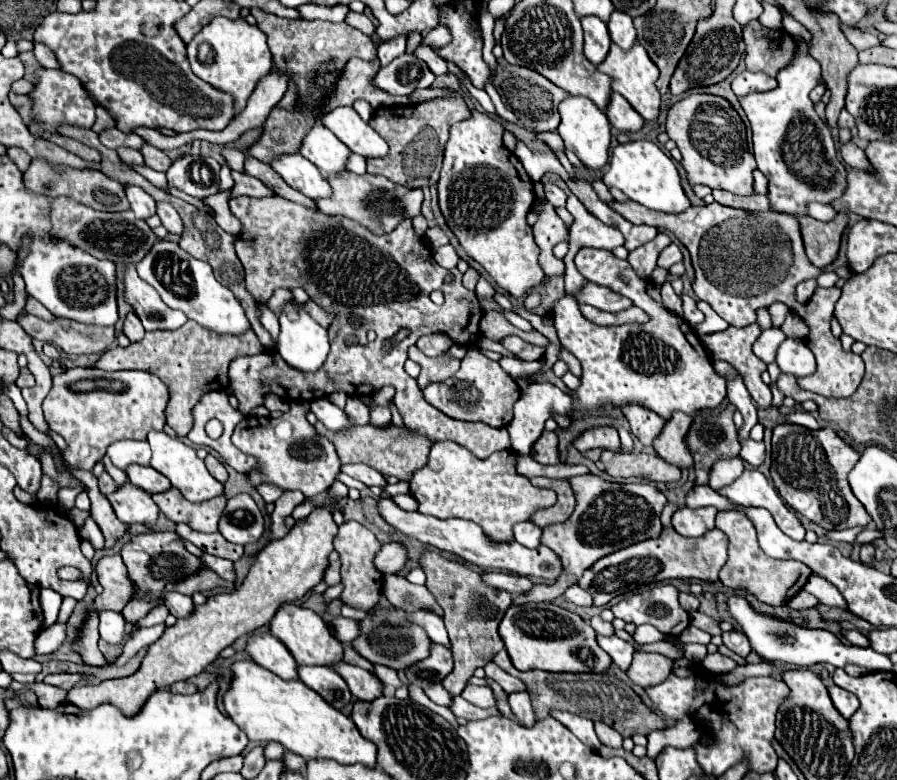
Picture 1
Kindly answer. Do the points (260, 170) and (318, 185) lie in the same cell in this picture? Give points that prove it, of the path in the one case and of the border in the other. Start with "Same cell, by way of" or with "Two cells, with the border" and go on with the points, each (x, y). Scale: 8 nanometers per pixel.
Two cells, with the border (270, 163), (270, 166), (282, 176), (288, 186), (299, 190), (303, 195), (316, 201)

